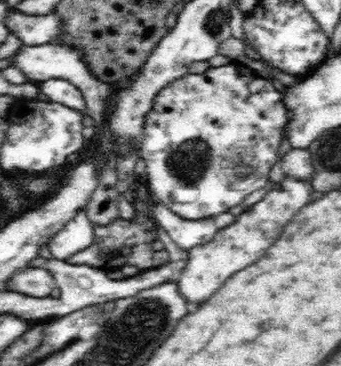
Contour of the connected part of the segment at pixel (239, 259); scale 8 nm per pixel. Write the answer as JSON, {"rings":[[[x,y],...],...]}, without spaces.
{"rings":[[[286,175],[281,182],[271,185],[261,201],[240,213],[233,223],[220,229],[209,243],[192,247],[188,251],[188,263],[177,281],[181,297],[187,302],[203,303],[211,299],[233,273],[259,261],[265,249],[279,239],[283,227],[295,217],[295,213],[311,201],[311,191],[311,181],[295,180]]]}

